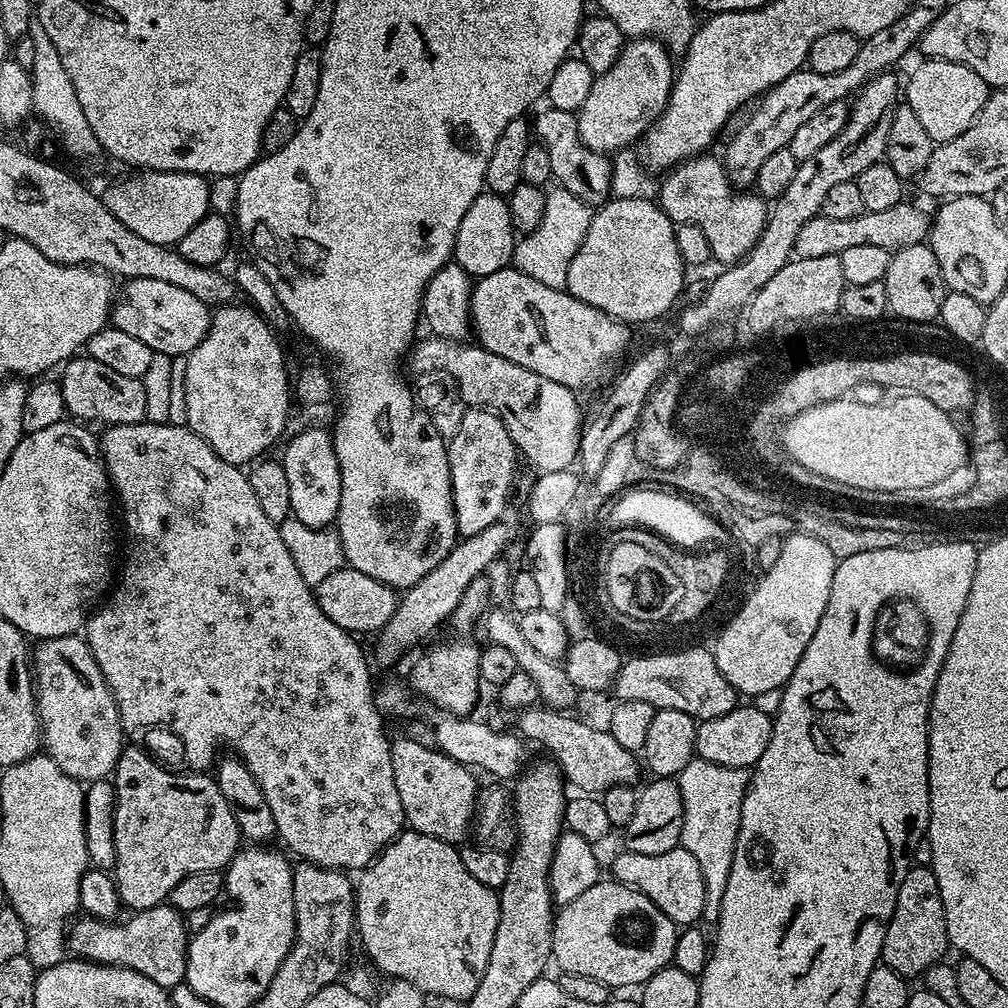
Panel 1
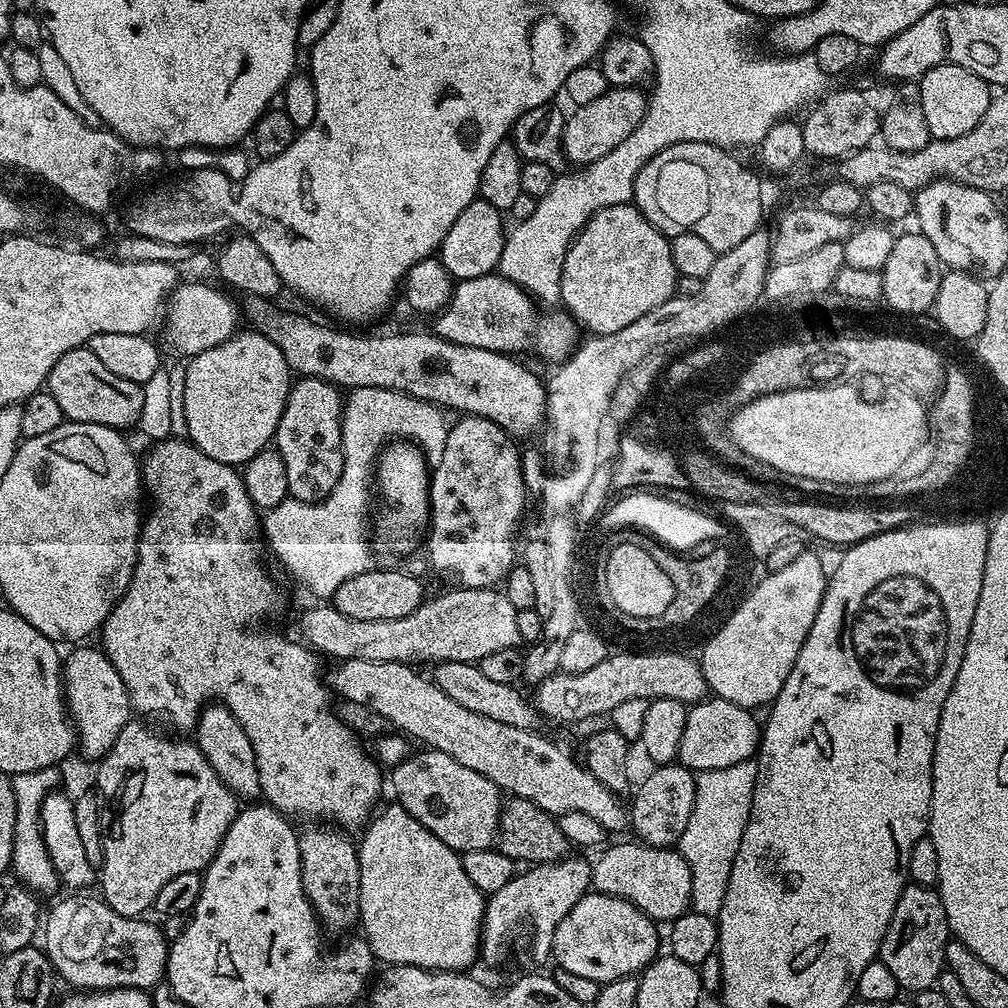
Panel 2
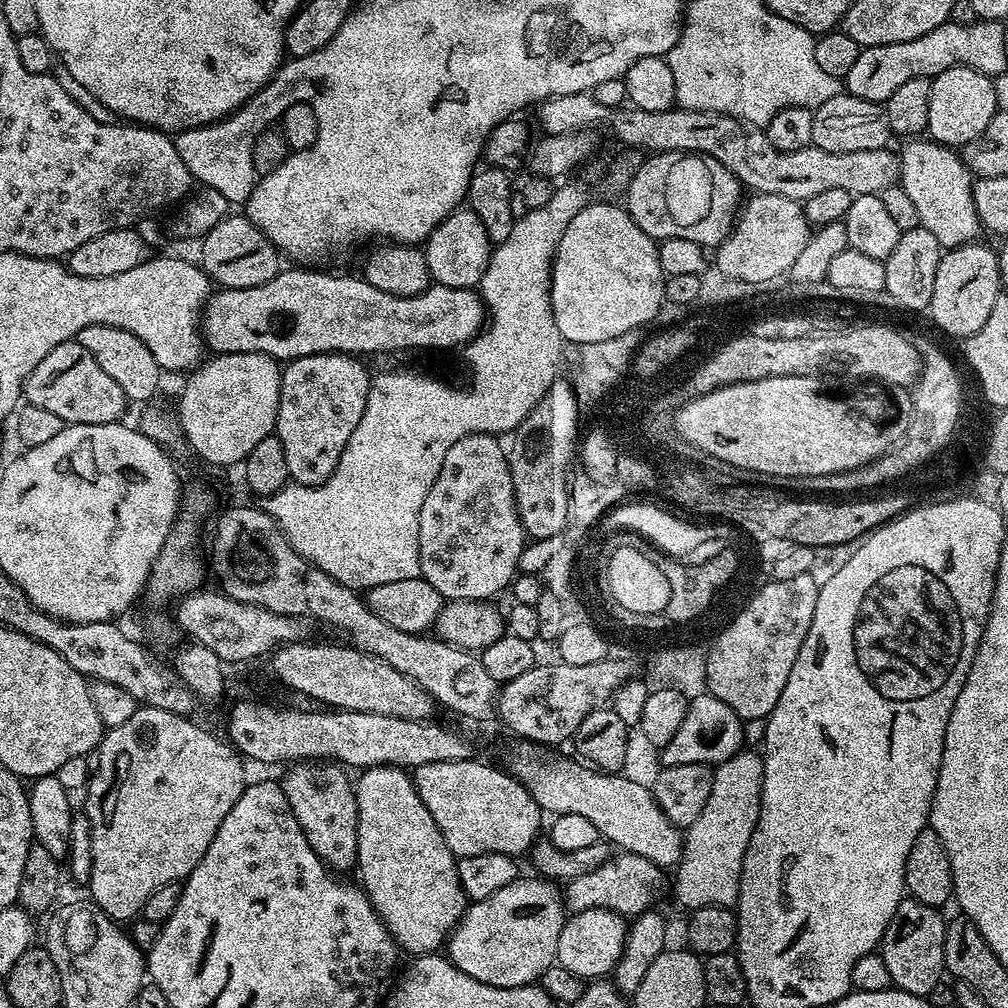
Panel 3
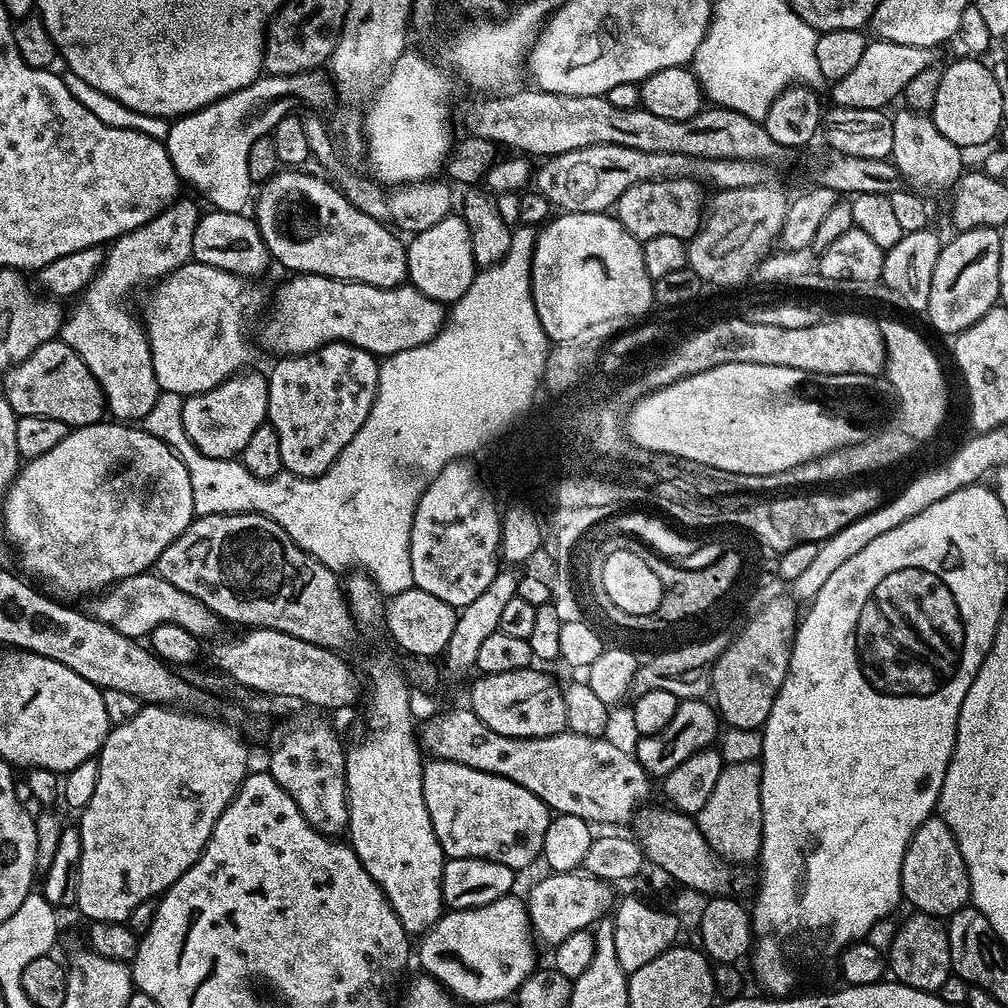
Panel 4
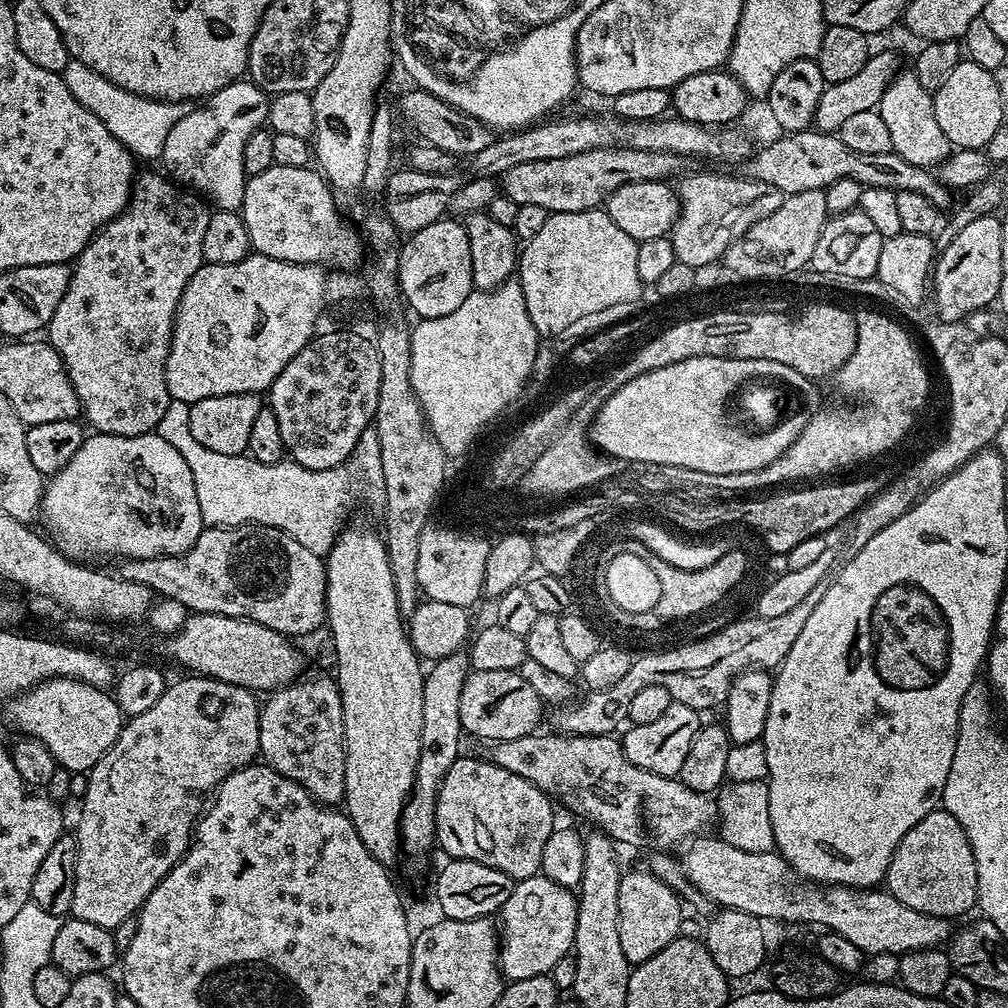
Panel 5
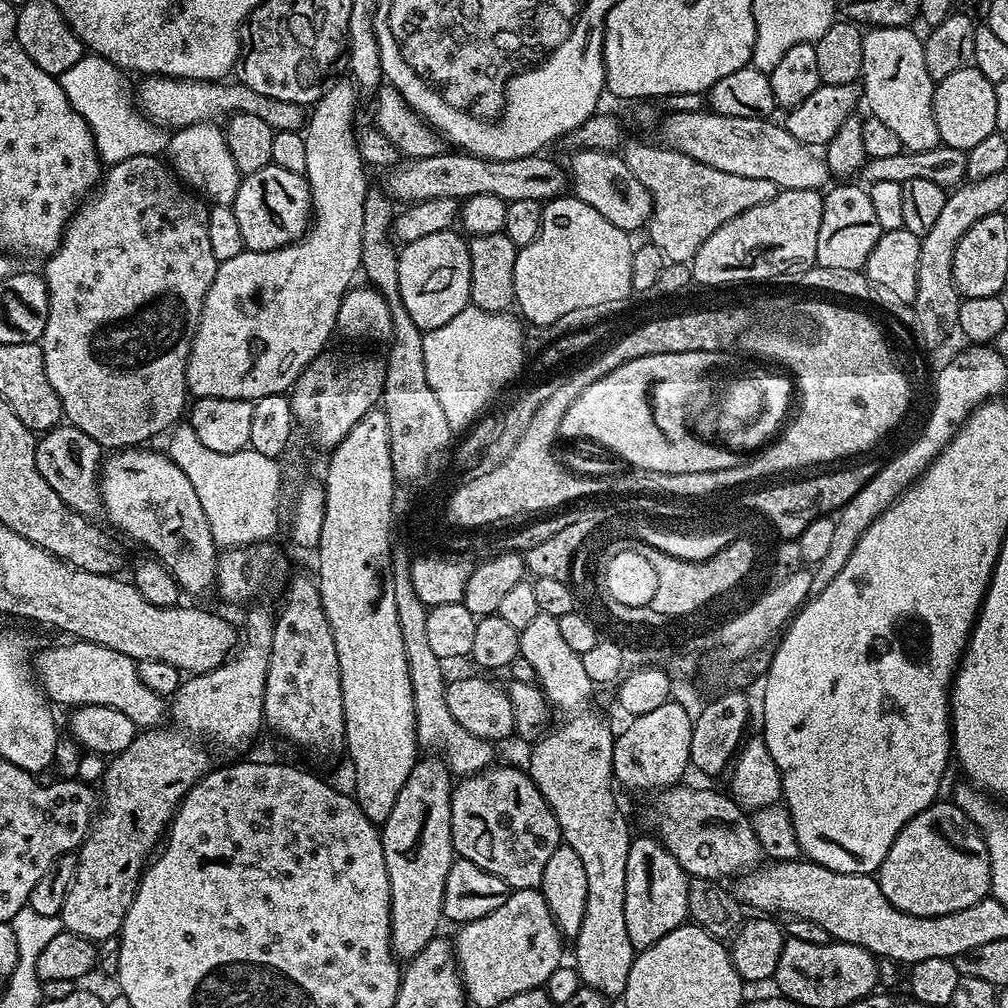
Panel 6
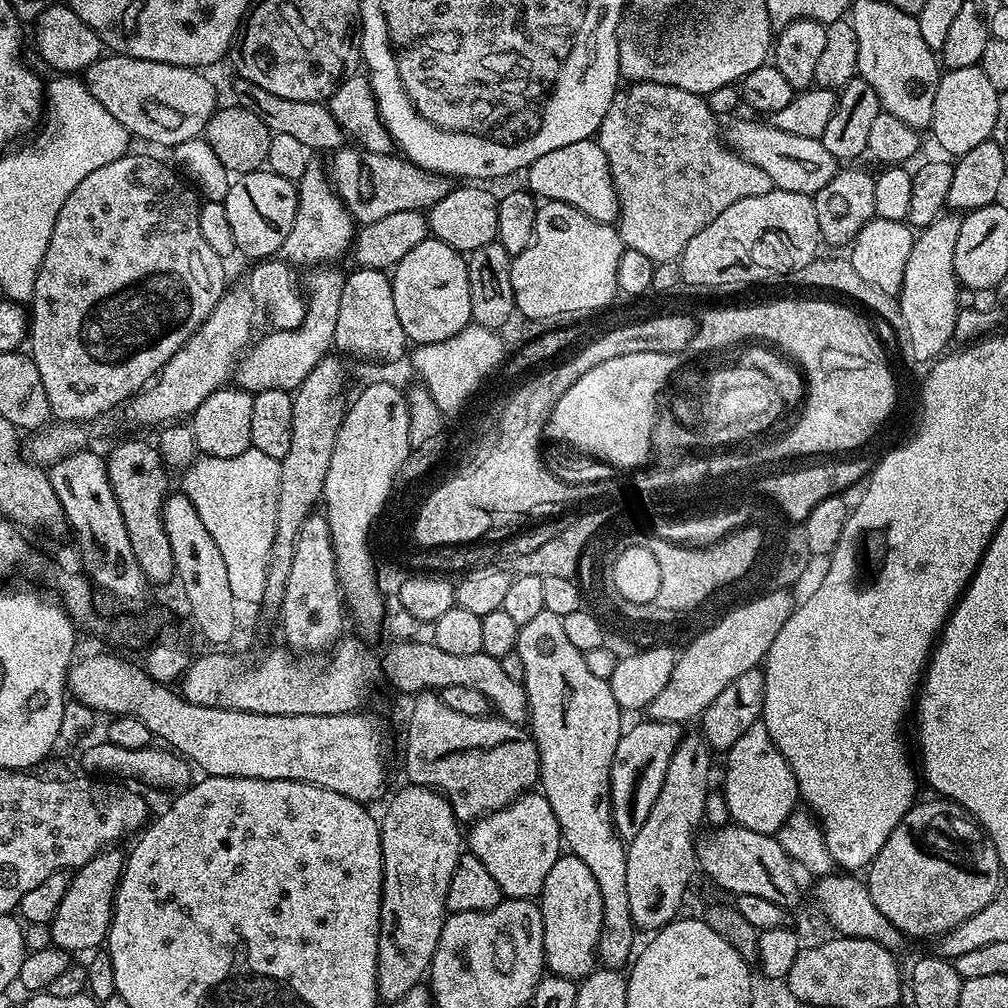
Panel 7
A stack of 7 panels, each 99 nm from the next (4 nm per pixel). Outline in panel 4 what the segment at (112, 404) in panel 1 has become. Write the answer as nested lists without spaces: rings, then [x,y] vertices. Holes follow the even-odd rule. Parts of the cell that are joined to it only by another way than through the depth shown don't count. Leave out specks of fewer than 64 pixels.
[[[59,338],[38,346],[34,354],[13,364],[3,373],[2,380],[2,394],[17,416],[58,418],[58,422],[68,425],[69,429],[85,428],[105,419],[106,405],[100,383],[90,374],[86,362]]]

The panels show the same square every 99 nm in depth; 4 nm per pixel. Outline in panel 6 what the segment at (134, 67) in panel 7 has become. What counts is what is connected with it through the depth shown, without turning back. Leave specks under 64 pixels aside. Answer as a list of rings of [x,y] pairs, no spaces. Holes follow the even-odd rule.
[[[145,76],[139,82],[141,83],[140,100],[138,96],[138,107],[140,111],[152,123],[159,124],[168,130],[185,128],[191,124],[212,122],[220,118],[216,116],[221,116],[222,118],[234,112],[255,114],[257,118],[262,118],[262,122],[266,122],[266,126],[270,126],[273,132],[281,132],[282,130],[299,132],[306,124],[306,112],[301,105],[295,104],[294,102],[282,102],[278,98],[266,98],[262,94],[250,90],[250,86],[239,82],[228,84],[229,82],[213,82],[210,80],[175,80],[173,76]]]

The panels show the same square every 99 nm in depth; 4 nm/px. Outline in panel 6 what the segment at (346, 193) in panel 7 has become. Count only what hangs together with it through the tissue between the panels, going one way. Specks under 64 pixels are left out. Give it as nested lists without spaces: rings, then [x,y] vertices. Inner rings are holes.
[[[445,150],[437,156],[422,158],[421,160],[409,159],[387,173],[388,185],[386,191],[393,201],[415,202],[429,200],[430,198],[454,198],[461,202],[474,195],[493,195],[504,201],[519,202],[521,198],[534,198],[541,202],[555,200],[556,197],[565,195],[570,184],[570,176],[563,167],[560,168],[552,160],[547,160],[547,155],[523,156],[509,160],[487,160],[481,156],[469,156],[467,152],[459,150]]]

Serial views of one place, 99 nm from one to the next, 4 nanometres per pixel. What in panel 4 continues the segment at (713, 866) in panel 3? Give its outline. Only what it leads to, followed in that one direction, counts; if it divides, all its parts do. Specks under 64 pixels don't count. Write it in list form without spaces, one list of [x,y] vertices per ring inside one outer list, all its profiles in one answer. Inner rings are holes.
[[[752,760],[725,763],[722,774],[718,774],[718,782],[714,782],[714,790],[710,798],[706,798],[706,806],[698,813],[700,832],[712,851],[729,865],[748,864],[757,859],[762,846],[762,798],[760,783],[762,770],[759,763]]]

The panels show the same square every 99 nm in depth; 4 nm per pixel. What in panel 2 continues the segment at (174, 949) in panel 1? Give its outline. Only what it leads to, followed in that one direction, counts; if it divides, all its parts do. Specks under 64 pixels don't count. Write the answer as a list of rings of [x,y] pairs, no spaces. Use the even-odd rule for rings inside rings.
[[[68,894],[65,900],[60,900],[52,909],[47,909],[46,919],[42,924],[42,947],[45,952],[48,953],[48,961],[52,963],[55,975],[60,976],[68,984],[73,984],[71,987],[76,990],[83,990],[85,992],[103,992],[105,988],[143,988],[145,990],[151,990],[156,987],[165,979],[168,971],[168,950],[170,947],[169,937],[164,937],[160,933],[160,928],[156,924],[151,924],[148,918],[133,918],[130,916],[119,916],[109,904],[104,903],[103,899],[99,895],[93,894]]]

